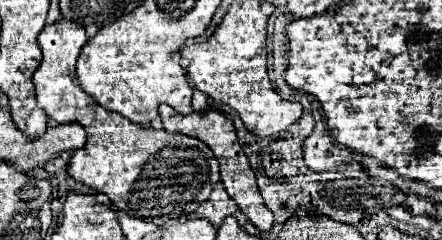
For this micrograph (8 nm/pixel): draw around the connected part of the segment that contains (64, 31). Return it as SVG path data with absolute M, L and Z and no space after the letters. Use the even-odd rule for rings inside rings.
M60 19L56 25L46 25L38 35L44 57L32 77L38 107L56 123L78 123L88 133L86 145L72 153L68 175L108 195L112 205L130 217L148 217L160 207L166 223L174 223L194 213L220 181L214 153L196 137L134 125L122 115L106 111L86 95L76 81L76 59L86 41L84 27L76 23Z

